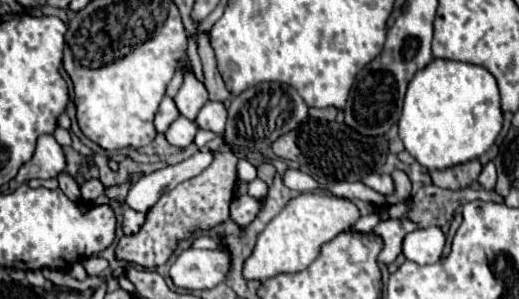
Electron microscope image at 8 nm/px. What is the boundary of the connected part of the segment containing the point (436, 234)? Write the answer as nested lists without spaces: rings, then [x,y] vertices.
[[[441,227],[415,229],[405,237],[403,253],[409,261],[415,261],[419,265],[433,265],[439,261],[445,249],[445,243],[447,243],[447,237],[441,231]]]

